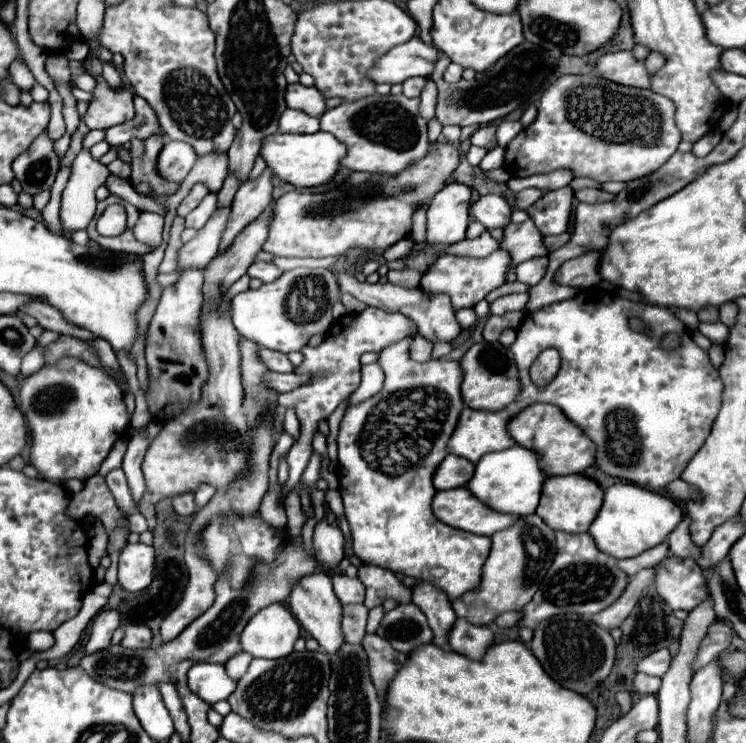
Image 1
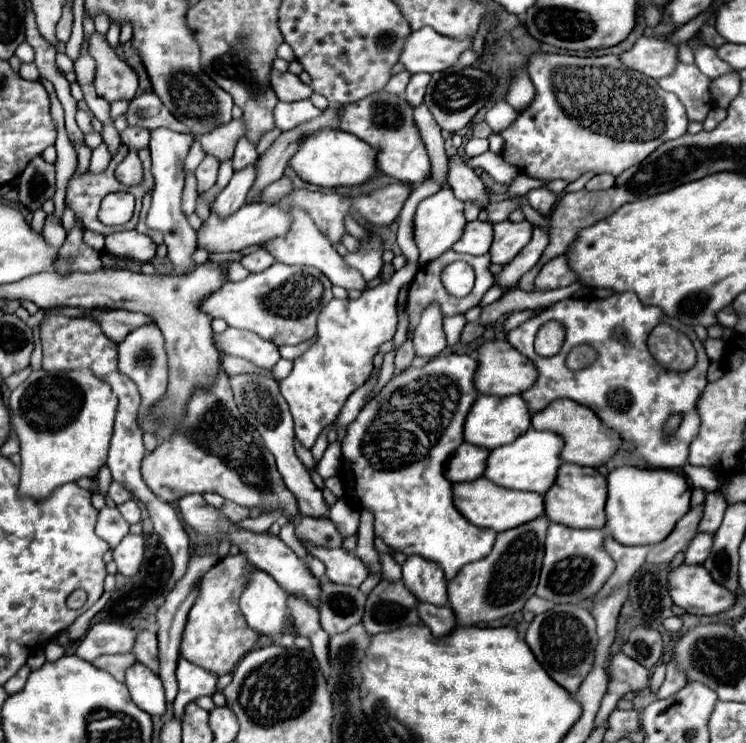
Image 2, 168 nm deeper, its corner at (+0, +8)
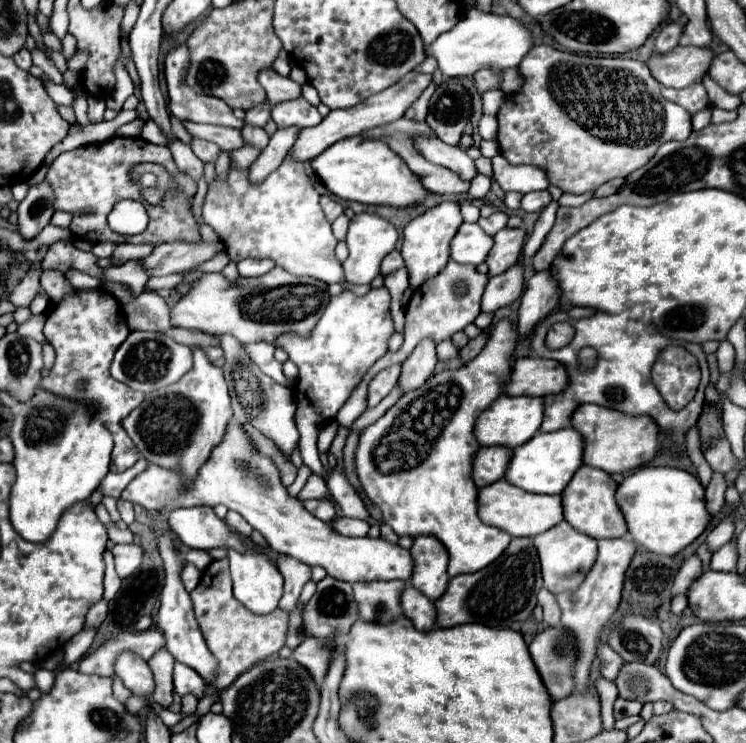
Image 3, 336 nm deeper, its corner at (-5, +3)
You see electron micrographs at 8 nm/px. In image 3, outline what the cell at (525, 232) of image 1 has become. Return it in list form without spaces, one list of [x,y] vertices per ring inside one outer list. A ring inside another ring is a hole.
[[[503,228],[501,232],[493,236],[493,240],[495,244],[485,258],[485,264],[489,268],[487,272],[489,278],[507,272],[507,268],[519,262],[519,256],[525,244],[525,230],[523,228]]]

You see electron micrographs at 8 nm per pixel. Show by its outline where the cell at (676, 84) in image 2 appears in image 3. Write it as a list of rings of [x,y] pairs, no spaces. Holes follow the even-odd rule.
[[[693,84],[689,88],[681,88],[681,90],[677,90],[677,88],[661,88],[661,94],[667,100],[683,106],[689,114],[695,114],[695,112],[703,110],[709,104],[709,98],[707,98],[707,92],[705,92],[703,84]]]

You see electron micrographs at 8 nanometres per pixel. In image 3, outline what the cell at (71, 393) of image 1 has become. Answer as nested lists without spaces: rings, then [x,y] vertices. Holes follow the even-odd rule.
[[[37,390],[37,394],[29,402],[17,408],[9,438],[13,440],[13,448],[15,448],[15,458],[13,458],[15,482],[11,486],[11,496],[9,496],[11,524],[23,540],[45,542],[55,532],[59,516],[75,502],[87,500],[109,472],[113,438],[103,426],[91,424],[91,414],[87,406],[73,400],[59,398],[45,390]]]

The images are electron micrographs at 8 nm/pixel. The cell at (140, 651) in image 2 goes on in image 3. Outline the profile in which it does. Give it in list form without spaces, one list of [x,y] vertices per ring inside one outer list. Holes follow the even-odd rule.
[[[159,650],[151,660],[149,668],[155,676],[155,692],[153,702],[161,708],[169,708],[173,704],[173,656],[167,650]]]

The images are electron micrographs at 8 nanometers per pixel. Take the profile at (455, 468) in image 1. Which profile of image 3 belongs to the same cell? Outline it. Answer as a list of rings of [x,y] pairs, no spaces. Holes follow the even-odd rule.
[[[483,446],[473,460],[473,482],[477,488],[485,488],[505,476],[505,464],[509,464],[511,448]]]

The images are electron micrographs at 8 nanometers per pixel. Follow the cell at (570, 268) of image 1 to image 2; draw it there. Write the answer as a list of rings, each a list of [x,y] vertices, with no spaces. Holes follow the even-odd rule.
[[[560,255],[542,267],[534,283],[536,283],[536,291],[548,291],[548,289],[572,285],[574,281],[578,281],[578,275],[570,269],[566,255]]]

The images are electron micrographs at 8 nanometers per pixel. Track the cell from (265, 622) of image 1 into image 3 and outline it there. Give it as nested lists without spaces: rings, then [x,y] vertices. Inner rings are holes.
[[[253,548],[245,552],[227,550],[229,564],[231,564],[231,578],[233,578],[233,594],[235,598],[245,604],[255,614],[269,614],[279,606],[279,598],[283,594],[283,576],[279,574],[275,564],[269,564],[269,558],[263,552],[253,552]]]

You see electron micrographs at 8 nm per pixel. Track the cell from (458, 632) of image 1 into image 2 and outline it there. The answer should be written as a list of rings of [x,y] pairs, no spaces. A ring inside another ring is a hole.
[[[420,603],[418,609],[420,609],[420,619],[430,627],[430,631],[436,637],[446,637],[458,627],[456,615],[448,605],[446,607],[434,607],[428,603]]]

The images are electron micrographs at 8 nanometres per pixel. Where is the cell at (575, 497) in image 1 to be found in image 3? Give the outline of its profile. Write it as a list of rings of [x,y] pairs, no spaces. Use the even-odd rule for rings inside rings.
[[[581,466],[567,488],[563,490],[563,512],[565,520],[579,532],[589,534],[593,538],[621,538],[627,534],[627,524],[621,508],[615,502],[617,482],[603,470],[593,466]]]

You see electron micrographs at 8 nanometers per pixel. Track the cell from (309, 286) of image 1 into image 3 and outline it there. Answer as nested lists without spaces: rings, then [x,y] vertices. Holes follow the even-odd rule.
[[[275,266],[265,276],[239,276],[233,282],[227,280],[221,272],[211,272],[197,278],[191,290],[177,300],[177,304],[171,308],[171,320],[177,328],[199,330],[211,336],[231,334],[243,344],[273,344],[275,338],[283,332],[299,332],[307,336],[321,318],[321,312],[329,304],[329,298],[331,296],[325,282],[309,276],[293,276],[279,266]]]

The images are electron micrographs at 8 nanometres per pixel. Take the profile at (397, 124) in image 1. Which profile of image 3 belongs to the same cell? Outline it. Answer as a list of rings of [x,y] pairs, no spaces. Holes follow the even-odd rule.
[[[403,136],[403,138],[387,138],[385,140],[393,152],[397,152],[407,166],[421,176],[423,186],[429,192],[439,192],[439,194],[467,194],[471,182],[461,180],[455,172],[449,172],[449,168],[441,168],[437,164],[427,162],[415,148],[413,144]]]

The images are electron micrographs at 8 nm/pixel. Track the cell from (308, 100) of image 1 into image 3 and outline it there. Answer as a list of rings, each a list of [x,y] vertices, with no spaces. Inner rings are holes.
[[[263,68],[263,70],[259,70],[257,80],[259,80],[259,84],[263,86],[269,104],[287,102],[287,100],[293,100],[293,98],[301,96],[301,86],[299,86],[297,82],[293,82],[291,78],[279,76],[273,68]]]

